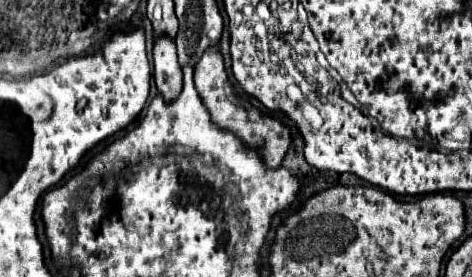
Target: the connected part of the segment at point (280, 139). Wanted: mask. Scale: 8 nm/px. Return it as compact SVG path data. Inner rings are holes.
M217 47L215 49L207 49L203 53L201 61L195 67L193 81L195 81L195 89L199 91L199 97L201 97L203 105L207 105L207 111L211 113L211 121L215 121L215 125L219 125L219 129L233 131L233 133L237 133L237 137L247 147L263 151L269 169L281 165L281 161L283 161L283 157L285 157L285 153L287 153L287 149L291 145L289 129L283 127L283 123L279 123L277 119L261 115L257 109L253 109L249 103L243 103L237 97L237 93L233 91L233 85L227 79L225 67L221 65L221 53L219 53Z

